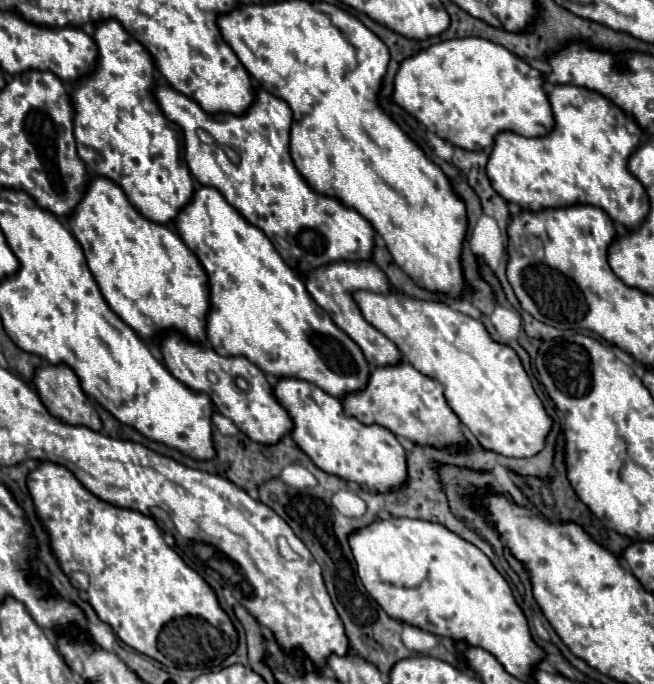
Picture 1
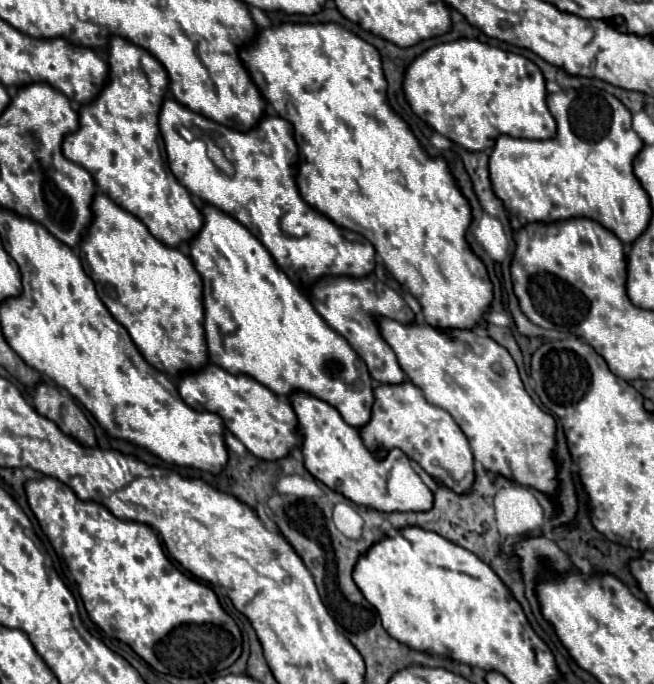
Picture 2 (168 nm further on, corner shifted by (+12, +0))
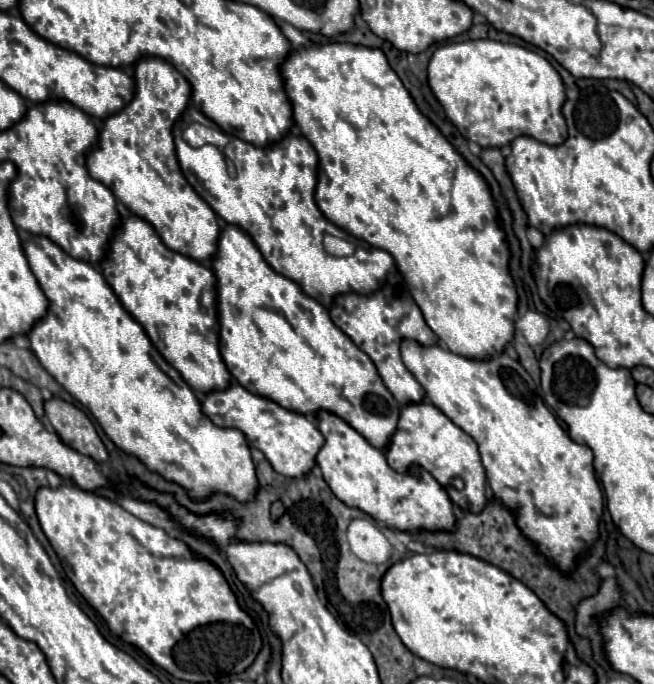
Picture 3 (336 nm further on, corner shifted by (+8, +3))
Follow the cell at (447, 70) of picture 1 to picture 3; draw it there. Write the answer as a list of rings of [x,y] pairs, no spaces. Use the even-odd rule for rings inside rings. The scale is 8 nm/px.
[[[468,40],[468,42],[452,42],[440,46],[430,62],[428,62],[428,86],[434,98],[440,102],[448,120],[458,128],[458,132],[480,144],[482,148],[502,148],[508,146],[516,136],[532,136],[546,144],[562,144],[568,136],[566,122],[560,112],[562,102],[566,100],[564,84],[560,74],[552,68],[552,64],[522,46],[502,44],[496,40]]]

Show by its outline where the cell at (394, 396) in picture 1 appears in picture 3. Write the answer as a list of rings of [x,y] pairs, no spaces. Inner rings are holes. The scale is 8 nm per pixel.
[[[426,400],[412,402],[400,408],[398,426],[390,444],[384,448],[384,456],[388,466],[398,472],[406,472],[408,464],[420,464],[446,488],[446,492],[452,496],[452,502],[462,510],[480,512],[486,504],[486,474],[474,438]],[[454,478],[460,478],[464,482],[462,490],[456,490],[452,486]]]

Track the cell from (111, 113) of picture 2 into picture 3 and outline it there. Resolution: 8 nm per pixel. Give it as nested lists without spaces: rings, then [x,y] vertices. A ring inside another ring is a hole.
[[[144,56],[134,64],[134,82],[136,82],[134,98],[120,112],[102,120],[98,142],[86,154],[88,172],[94,180],[100,180],[106,188],[110,188],[114,192],[114,198],[122,202],[122,206],[126,206],[132,214],[140,216],[142,220],[148,220],[168,248],[184,256],[192,256],[194,260],[200,262],[212,258],[220,234],[218,218],[212,212],[212,208],[208,208],[208,204],[204,204],[204,200],[200,200],[194,188],[184,180],[172,140],[172,126],[182,116],[190,102],[190,84],[172,64],[154,56]]]

